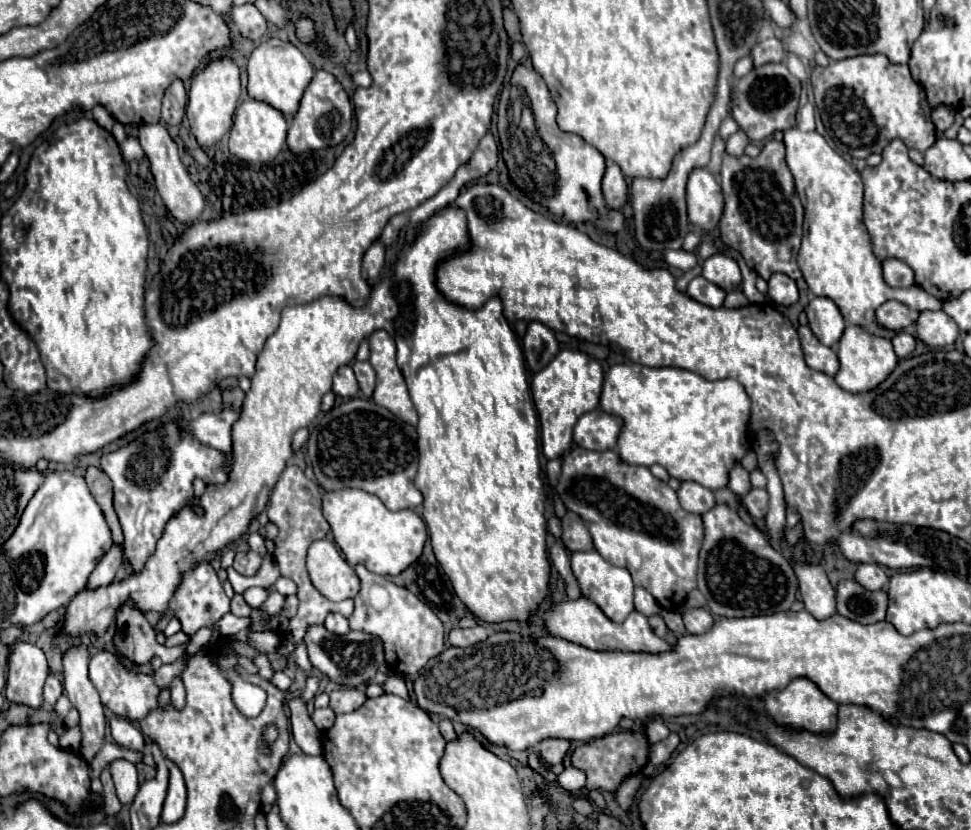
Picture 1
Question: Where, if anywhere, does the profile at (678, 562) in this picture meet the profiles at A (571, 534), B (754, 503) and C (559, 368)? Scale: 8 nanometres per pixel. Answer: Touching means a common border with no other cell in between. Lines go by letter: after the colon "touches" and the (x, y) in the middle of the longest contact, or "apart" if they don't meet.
A: touches (585, 525)
B: apart
C: touches (567, 451)

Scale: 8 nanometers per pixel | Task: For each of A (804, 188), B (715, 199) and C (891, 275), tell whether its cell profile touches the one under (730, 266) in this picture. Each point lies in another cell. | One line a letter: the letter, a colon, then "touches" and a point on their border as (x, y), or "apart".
A: apart
B: apart
C: apart

